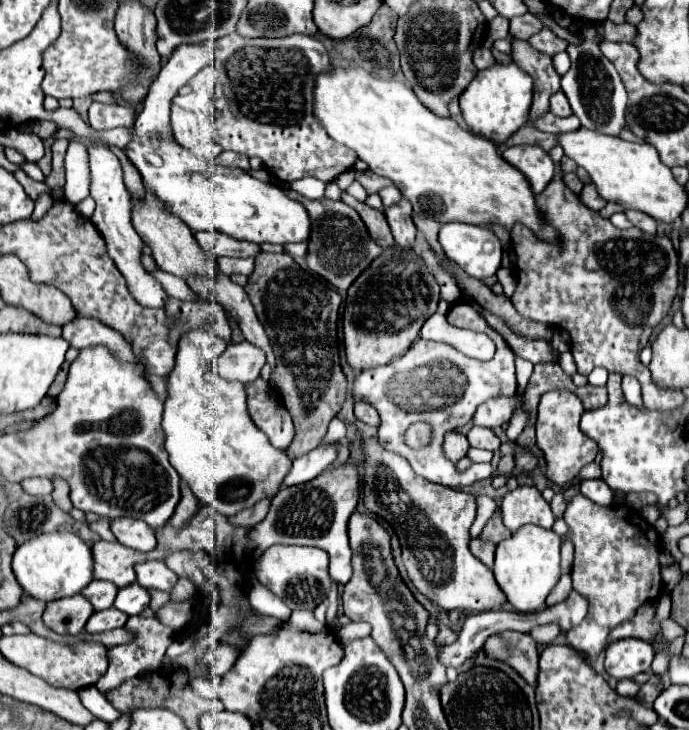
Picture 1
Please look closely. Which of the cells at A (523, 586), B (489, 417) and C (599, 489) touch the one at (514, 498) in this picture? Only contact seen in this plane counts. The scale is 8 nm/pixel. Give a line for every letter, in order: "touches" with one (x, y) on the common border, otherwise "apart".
A: touches (533, 524)
B: apart
C: apart

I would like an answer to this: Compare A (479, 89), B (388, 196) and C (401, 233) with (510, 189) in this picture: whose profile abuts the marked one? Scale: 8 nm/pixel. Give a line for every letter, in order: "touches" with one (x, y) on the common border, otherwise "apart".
A: touches (481, 136)
B: touches (399, 190)
C: touches (410, 203)

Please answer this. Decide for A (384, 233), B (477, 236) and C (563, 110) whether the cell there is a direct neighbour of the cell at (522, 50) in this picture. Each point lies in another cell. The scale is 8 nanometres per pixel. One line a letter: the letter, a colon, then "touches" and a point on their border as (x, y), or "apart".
A: apart
B: apart
C: touches (550, 99)

